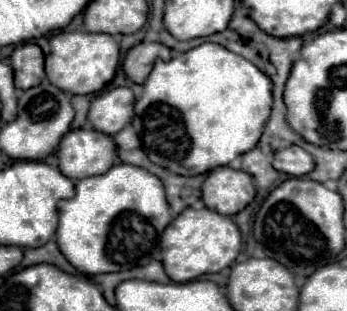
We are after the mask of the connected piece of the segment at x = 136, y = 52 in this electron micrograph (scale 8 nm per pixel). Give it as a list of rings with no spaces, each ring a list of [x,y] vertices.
[[[143,41],[143,43],[129,49],[129,53],[123,59],[123,71],[133,83],[143,83],[149,77],[149,73],[153,69],[153,63],[157,59],[169,61],[171,51],[163,43]]]

